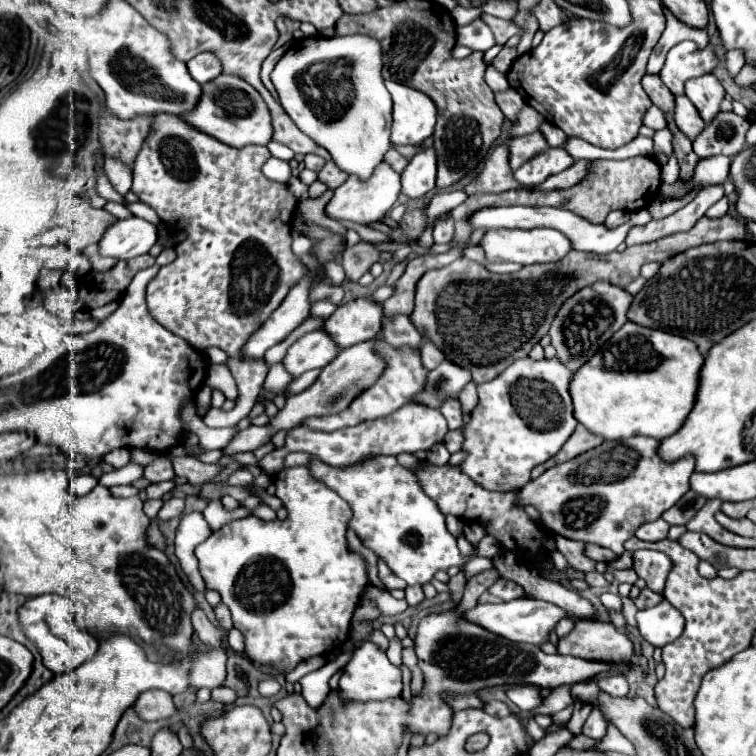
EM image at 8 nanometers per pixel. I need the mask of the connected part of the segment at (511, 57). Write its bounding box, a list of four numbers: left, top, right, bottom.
[493,45,517,73]

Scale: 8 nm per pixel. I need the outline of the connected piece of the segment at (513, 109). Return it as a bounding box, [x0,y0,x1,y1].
[496,88,524,124]

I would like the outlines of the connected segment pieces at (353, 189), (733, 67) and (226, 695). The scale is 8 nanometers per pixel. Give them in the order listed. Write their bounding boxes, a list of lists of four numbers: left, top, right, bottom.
[[326,162,400,224],[724,50,744,76],[211,686,237,704]]

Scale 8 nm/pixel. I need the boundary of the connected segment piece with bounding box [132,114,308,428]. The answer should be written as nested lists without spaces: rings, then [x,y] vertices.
[[[160,114],[134,164],[132,192],[140,198],[140,202],[152,206],[170,230],[186,234],[186,240],[176,244],[178,258],[160,268],[156,278],[148,284],[146,300],[150,316],[170,332],[176,332],[176,336],[184,338],[196,350],[206,350],[206,346],[222,348],[228,354],[226,364],[238,384],[236,406],[230,412],[212,408],[204,416],[204,424],[208,428],[232,428],[248,416],[262,390],[268,366],[264,360],[238,358],[240,348],[248,336],[282,304],[290,288],[308,274],[306,264],[296,258],[290,248],[292,218],[298,200],[294,192],[290,192],[288,184],[272,182],[262,174],[262,166],[268,158],[270,152],[266,146],[232,148],[186,126],[186,122],[178,116]]]

